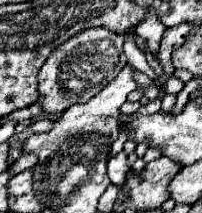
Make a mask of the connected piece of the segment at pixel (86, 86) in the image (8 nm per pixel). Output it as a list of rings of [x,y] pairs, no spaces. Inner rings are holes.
[[[91,27],[75,33],[69,41],[61,43],[51,51],[45,65],[39,71],[39,95],[45,97],[43,111],[57,115],[65,111],[69,105],[87,103],[93,95],[97,95],[119,71],[125,67],[123,53],[123,35],[113,33],[105,27]]]

